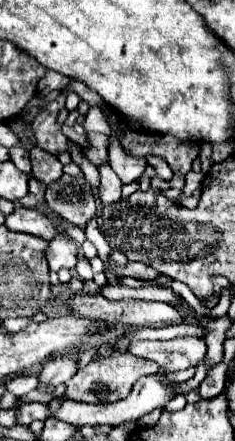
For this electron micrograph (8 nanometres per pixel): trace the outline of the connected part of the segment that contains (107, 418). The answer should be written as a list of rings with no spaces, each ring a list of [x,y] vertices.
[[[155,373],[155,375],[147,375],[145,379],[139,379],[135,385],[133,385],[133,391],[127,399],[121,399],[117,403],[109,403],[109,405],[89,405],[89,403],[75,403],[75,401],[65,401],[61,405],[59,411],[49,411],[51,417],[57,417],[61,421],[67,421],[71,425],[119,425],[119,423],[125,423],[125,421],[137,421],[139,417],[143,417],[145,413],[153,411],[153,409],[159,409],[159,407],[165,407],[165,403],[169,399],[173,399],[177,395],[177,391],[171,387],[175,385],[173,381],[169,381],[169,385],[165,385],[167,375],[161,375],[161,373]]]

